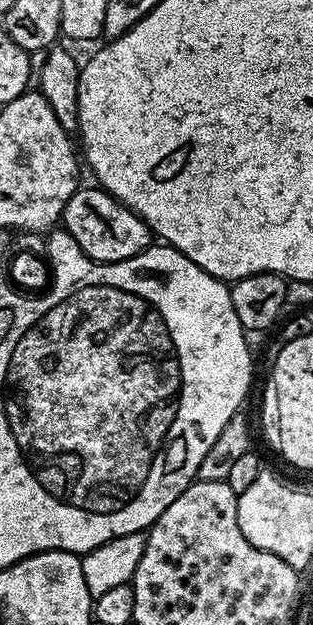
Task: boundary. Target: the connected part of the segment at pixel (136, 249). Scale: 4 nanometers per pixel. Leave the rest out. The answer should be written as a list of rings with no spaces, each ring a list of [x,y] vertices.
[[[93,184],[85,188],[79,188],[67,200],[60,221],[67,233],[75,236],[75,244],[83,248],[88,258],[96,262],[118,262],[149,249],[151,231],[139,215],[127,209],[119,199],[111,197],[106,190]]]

